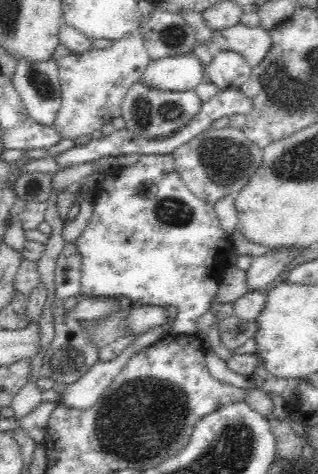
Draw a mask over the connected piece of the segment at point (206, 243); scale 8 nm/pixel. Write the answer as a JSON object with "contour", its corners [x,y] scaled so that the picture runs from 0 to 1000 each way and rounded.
{"contour":[[[541,325],[440,327],[327,367],[280,475],[233,508],[258,542],[252,620],[443,635],[472,646],[538,643],[557,656],[538,707],[623,703],[619,675],[654,656],[664,631],[686,618],[708,542],[726,532],[723,500],[692,477],[673,430],[619,416],[582,390],[547,359]]]}

